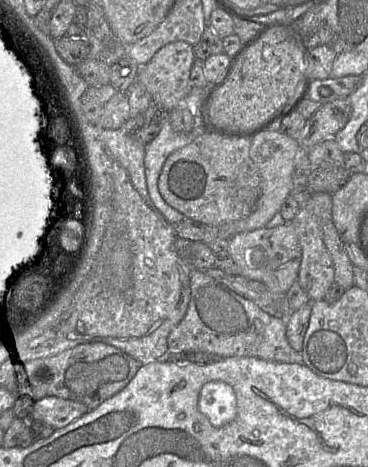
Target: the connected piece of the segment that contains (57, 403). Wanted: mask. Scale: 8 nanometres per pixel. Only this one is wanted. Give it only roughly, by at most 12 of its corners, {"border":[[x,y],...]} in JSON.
{"border":[[48,396],[34,402],[29,421],[61,429],[88,410]]}

